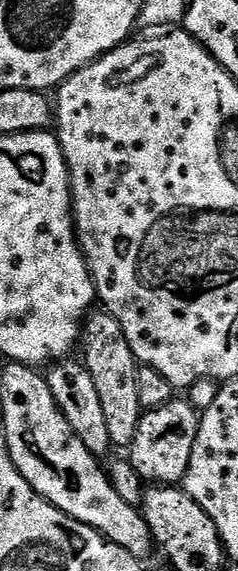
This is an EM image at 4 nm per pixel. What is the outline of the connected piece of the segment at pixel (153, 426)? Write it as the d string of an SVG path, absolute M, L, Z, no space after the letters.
M179 396L144 413L139 420L137 435L129 447L129 460L144 483L182 483L189 468L189 456L193 456L193 440L197 440L200 417L200 411Z

